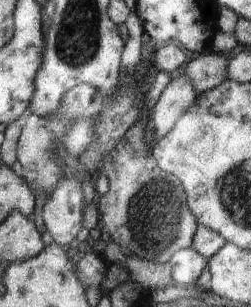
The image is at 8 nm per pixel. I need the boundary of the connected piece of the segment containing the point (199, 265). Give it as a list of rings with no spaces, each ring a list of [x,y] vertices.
[[[192,247],[190,249],[182,249],[182,251],[175,251],[169,259],[172,266],[173,281],[191,290],[197,288],[196,282],[200,275],[204,273],[208,260],[199,251],[194,251]]]

